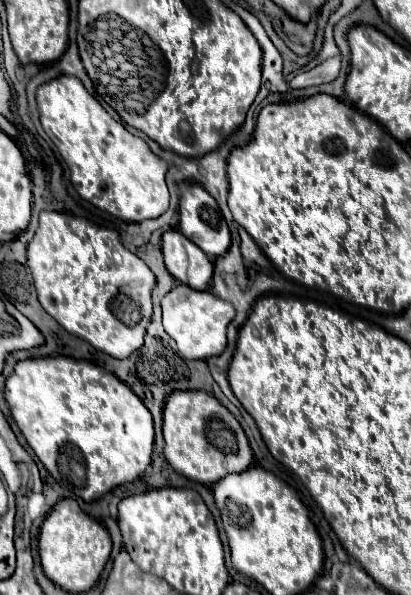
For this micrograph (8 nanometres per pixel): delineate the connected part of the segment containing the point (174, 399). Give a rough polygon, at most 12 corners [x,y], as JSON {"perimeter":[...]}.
{"perimeter":[[205,391],[163,407],[165,457],[203,485],[249,469],[239,421]]}

